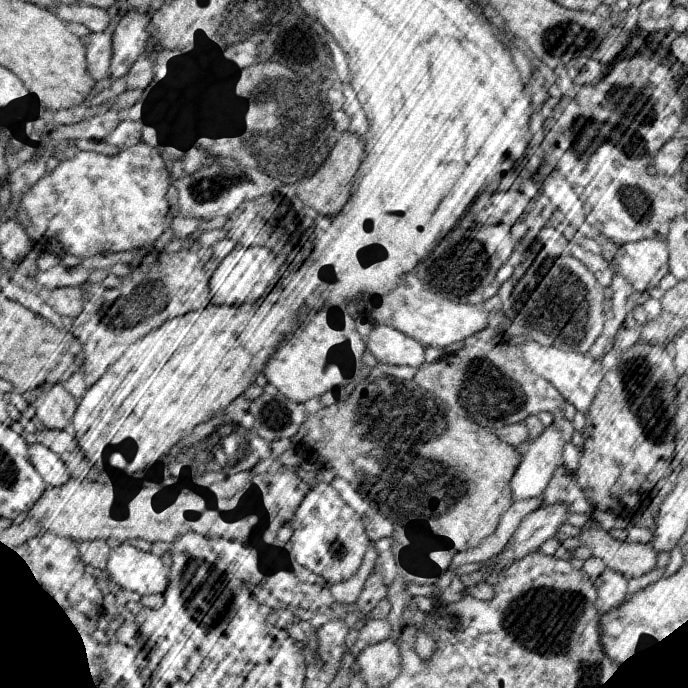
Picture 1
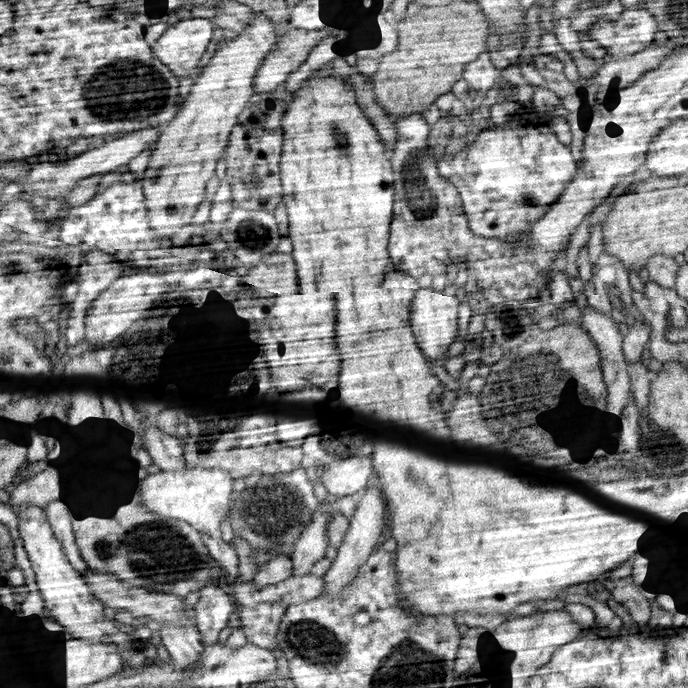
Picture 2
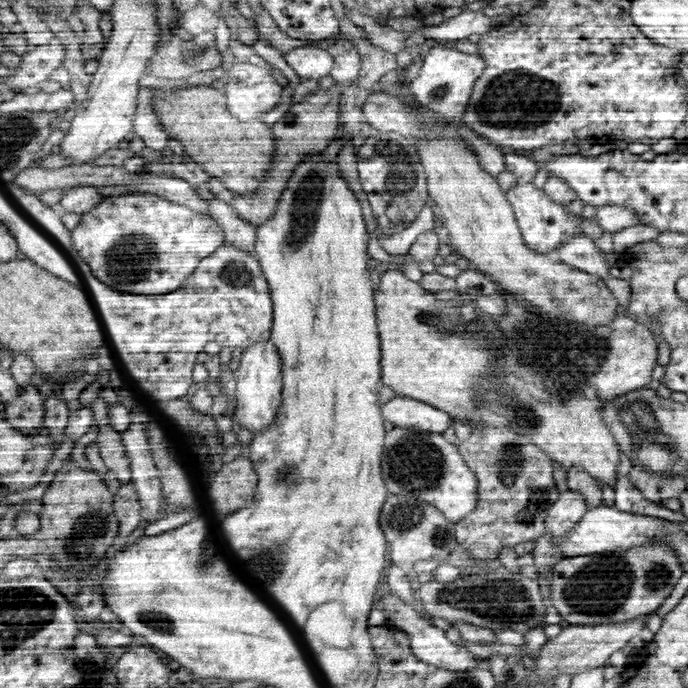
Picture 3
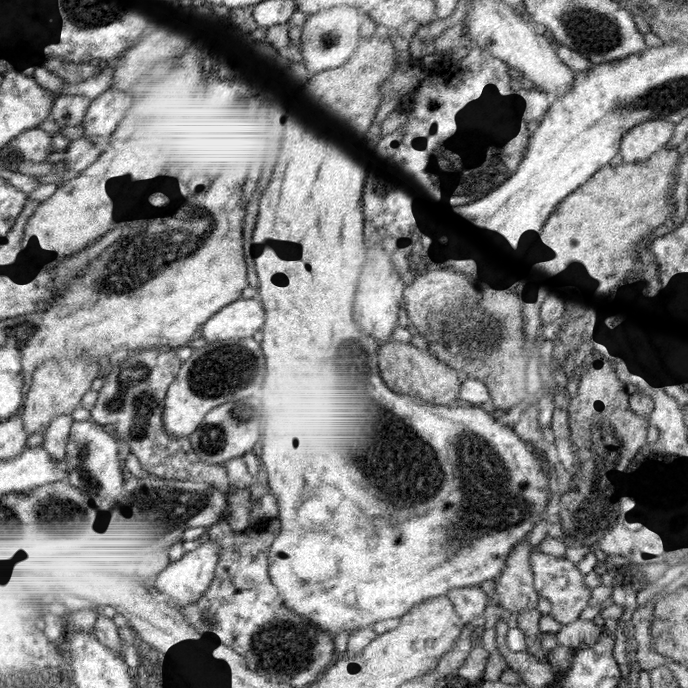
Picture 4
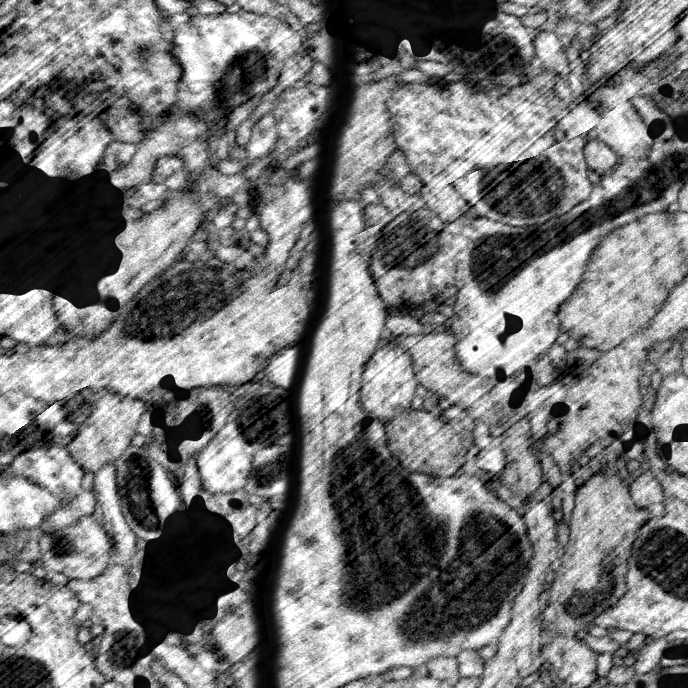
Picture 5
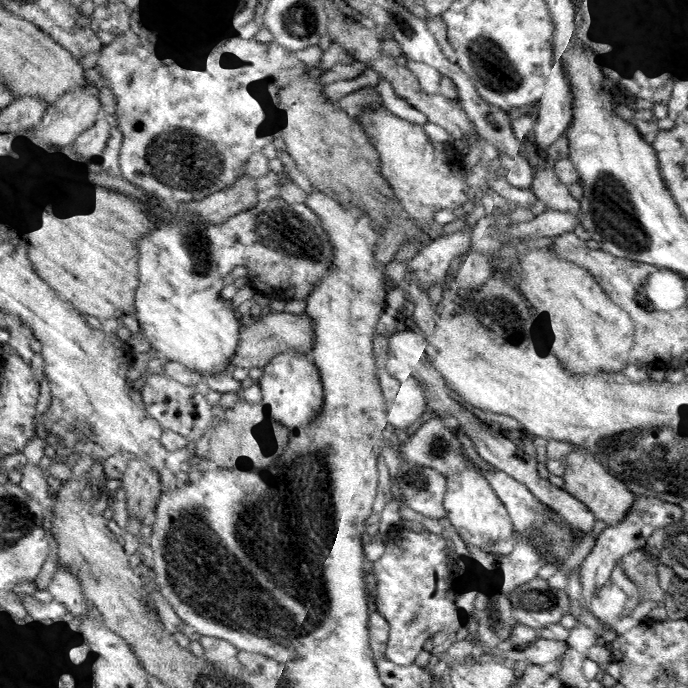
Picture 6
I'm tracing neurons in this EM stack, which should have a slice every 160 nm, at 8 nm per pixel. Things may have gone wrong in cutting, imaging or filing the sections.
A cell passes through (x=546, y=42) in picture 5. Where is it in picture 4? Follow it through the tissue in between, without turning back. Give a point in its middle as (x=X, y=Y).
(x=581, y=15)

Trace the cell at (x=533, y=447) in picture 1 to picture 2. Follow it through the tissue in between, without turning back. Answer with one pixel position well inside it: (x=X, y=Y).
(x=166, y=452)

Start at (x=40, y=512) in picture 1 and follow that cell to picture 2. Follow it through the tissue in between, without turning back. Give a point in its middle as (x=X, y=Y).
(x=189, y=147)

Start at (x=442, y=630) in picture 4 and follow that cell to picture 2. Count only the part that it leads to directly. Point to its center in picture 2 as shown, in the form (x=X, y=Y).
(x=521, y=647)

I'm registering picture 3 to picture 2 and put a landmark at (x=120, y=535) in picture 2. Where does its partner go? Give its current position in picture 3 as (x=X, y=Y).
(x=638, y=557)

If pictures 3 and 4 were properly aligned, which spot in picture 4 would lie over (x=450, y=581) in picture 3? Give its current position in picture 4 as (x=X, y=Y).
(x=201, y=485)

